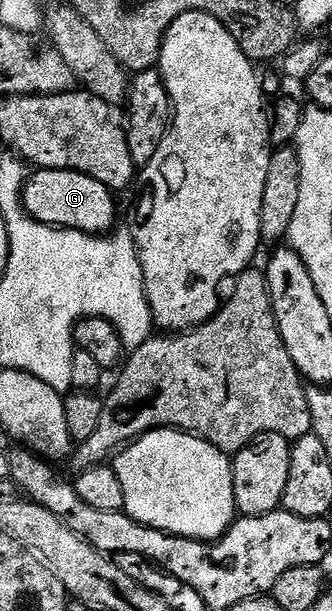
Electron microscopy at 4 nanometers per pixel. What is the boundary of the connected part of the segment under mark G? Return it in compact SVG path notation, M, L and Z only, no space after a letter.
M44 168L35 171L22 190L22 204L33 220L53 228L71 228L74 232L86 232L89 236L106 234L113 229L110 227L118 216L114 200L115 193L104 186L104 182L96 182L96 178L88 178L88 174L72 170Z

